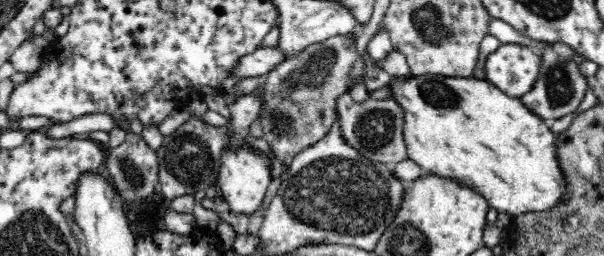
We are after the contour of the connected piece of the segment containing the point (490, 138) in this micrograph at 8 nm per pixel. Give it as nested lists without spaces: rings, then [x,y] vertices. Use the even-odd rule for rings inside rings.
[[[423,74],[421,76],[408,76],[406,78],[395,78],[391,83],[391,98],[399,103],[399,107],[403,107],[403,137],[404,144],[408,151],[408,158],[415,162],[425,173],[433,173],[445,178],[451,178],[453,181],[465,183],[471,189],[479,191],[490,208],[496,209],[499,213],[509,213],[514,217],[519,214],[527,214],[529,212],[543,212],[543,210],[551,210],[555,208],[560,198],[564,195],[566,180],[562,170],[559,168],[559,155],[557,155],[557,134],[551,131],[550,123],[543,121],[538,115],[531,113],[527,106],[523,105],[520,98],[506,96],[499,88],[496,88],[489,81],[474,78],[458,78],[440,76],[439,74]]]

